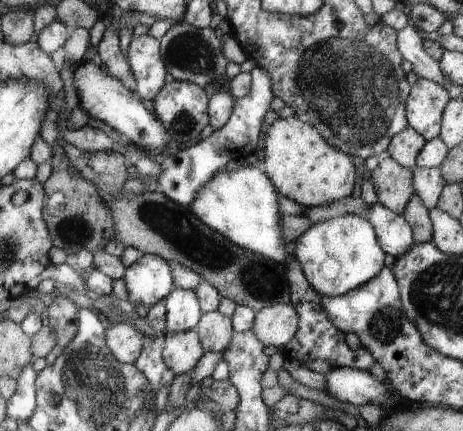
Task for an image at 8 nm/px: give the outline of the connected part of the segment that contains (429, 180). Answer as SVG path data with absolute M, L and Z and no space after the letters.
M440 167L413 168L413 188L417 196L420 196L426 207L430 210L438 206L438 200L446 186L446 180L443 178L443 172Z

